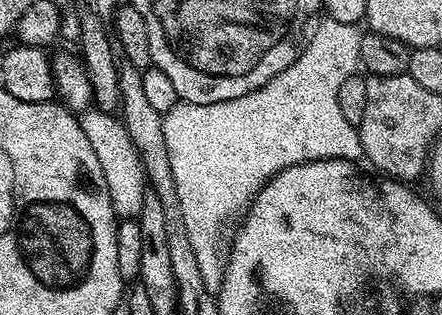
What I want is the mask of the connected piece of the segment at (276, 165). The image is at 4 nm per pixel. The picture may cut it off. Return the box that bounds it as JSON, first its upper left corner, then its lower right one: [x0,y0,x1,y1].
[163,17,363,288]

